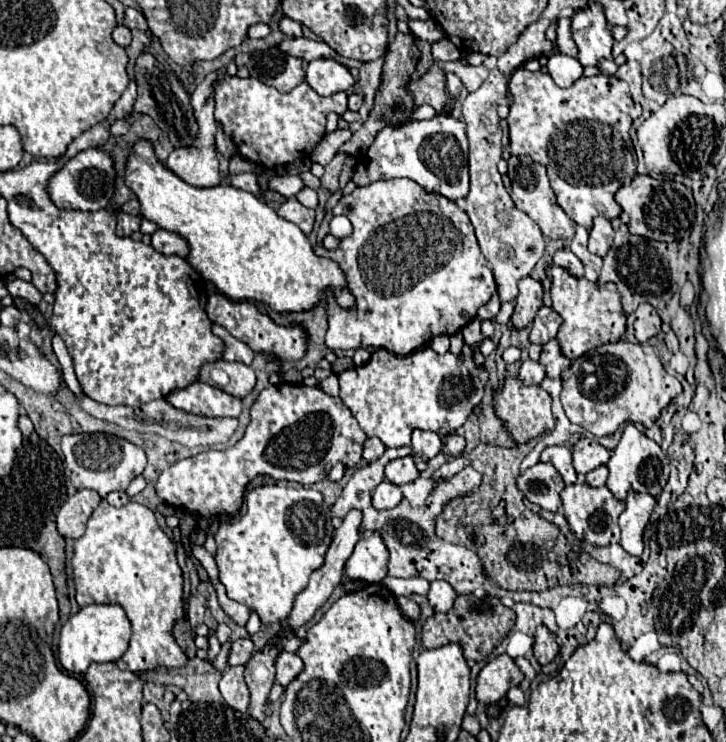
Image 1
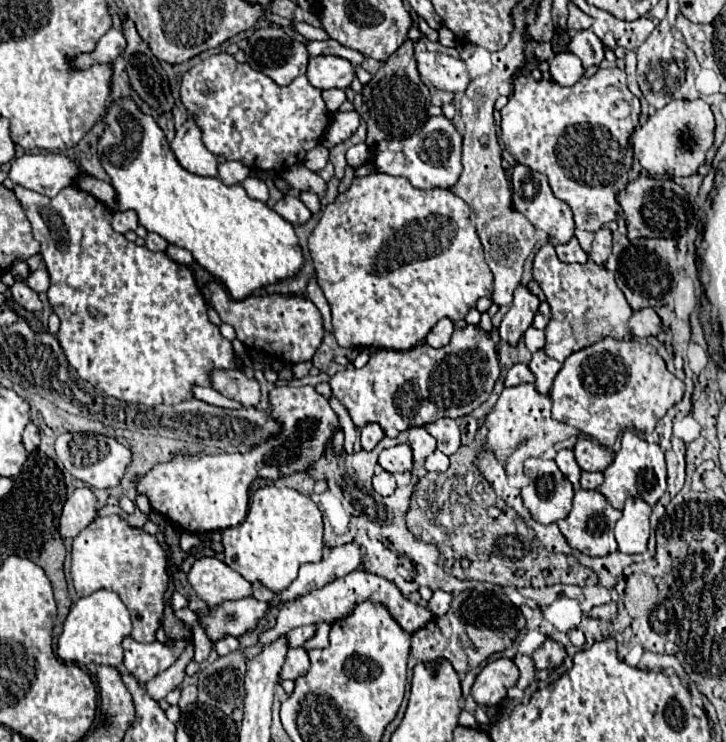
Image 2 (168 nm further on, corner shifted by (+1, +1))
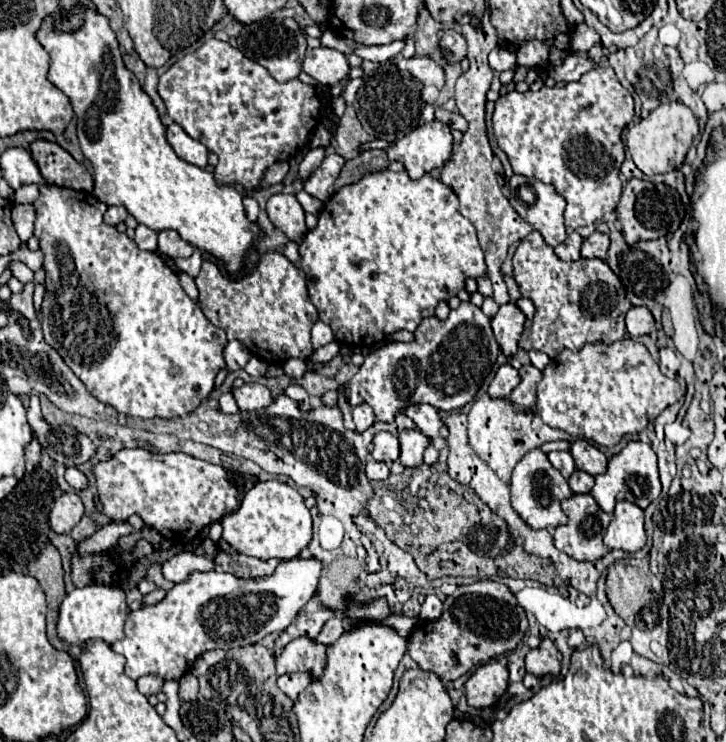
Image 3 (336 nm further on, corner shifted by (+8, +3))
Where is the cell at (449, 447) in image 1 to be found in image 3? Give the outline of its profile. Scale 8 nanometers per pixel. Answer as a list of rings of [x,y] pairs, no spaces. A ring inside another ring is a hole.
[[[422,404],[422,406],[412,406],[412,408],[406,408],[406,416],[410,416],[414,420],[414,424],[430,438],[430,440],[436,440],[436,438],[448,438],[448,428],[446,424],[442,422],[440,414],[436,408],[428,406],[428,404]]]

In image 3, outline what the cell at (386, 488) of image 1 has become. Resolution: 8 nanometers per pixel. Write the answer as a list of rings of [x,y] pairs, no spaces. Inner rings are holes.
[[[370,460],[366,464],[366,476],[370,480],[386,480],[390,476],[390,468],[384,464],[384,462],[376,462],[376,460]]]

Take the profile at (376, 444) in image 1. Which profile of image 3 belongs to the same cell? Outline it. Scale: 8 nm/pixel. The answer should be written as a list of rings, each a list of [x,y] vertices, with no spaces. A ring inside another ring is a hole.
[[[360,404],[360,408],[354,408],[354,424],[356,432],[366,432],[374,424],[374,412],[368,408],[368,404]]]

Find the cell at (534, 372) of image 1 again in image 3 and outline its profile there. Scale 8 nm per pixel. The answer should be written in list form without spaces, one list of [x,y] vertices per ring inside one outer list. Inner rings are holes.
[[[504,364],[504,366],[500,366],[498,374],[494,376],[494,380],[488,388],[488,394],[490,396],[508,396],[518,384],[520,384],[518,370],[510,364]]]

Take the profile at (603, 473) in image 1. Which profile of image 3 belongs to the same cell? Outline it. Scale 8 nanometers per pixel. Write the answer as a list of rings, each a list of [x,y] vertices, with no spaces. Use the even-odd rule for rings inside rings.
[[[574,470],[574,474],[568,478],[570,482],[570,488],[574,494],[582,494],[582,492],[590,492],[592,490],[592,484],[594,484],[594,478],[582,470]]]

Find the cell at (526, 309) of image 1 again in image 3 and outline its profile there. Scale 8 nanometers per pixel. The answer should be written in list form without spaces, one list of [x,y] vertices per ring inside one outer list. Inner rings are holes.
[[[512,300],[504,306],[500,306],[498,314],[492,318],[494,336],[500,344],[500,350],[506,356],[516,354],[518,340],[520,340],[520,334],[522,334],[522,328],[524,328],[524,320],[526,320],[526,316],[522,314],[522,310]]]

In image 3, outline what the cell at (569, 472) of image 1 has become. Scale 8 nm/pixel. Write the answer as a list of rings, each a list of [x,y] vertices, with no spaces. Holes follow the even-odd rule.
[[[550,452],[548,460],[564,478],[570,478],[570,474],[576,470],[574,458],[572,458],[570,452]]]

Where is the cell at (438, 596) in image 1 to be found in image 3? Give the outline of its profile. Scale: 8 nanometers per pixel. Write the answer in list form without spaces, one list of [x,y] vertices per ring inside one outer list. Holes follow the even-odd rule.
[[[428,594],[424,604],[422,604],[420,620],[438,620],[440,614],[442,614],[442,600],[434,594]]]

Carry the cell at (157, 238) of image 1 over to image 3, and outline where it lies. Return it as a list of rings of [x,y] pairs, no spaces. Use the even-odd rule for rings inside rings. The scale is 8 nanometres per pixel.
[[[138,226],[136,228],[136,236],[134,236],[134,240],[136,240],[136,244],[138,244],[138,248],[140,250],[156,250],[156,232],[152,232],[150,228],[146,228],[146,226]]]

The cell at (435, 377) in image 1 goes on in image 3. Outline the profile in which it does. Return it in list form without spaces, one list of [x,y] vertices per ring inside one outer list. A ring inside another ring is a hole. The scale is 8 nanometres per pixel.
[[[462,302],[458,310],[450,312],[446,322],[440,322],[436,316],[424,318],[424,324],[420,324],[414,334],[414,342],[390,342],[366,356],[360,370],[348,380],[348,384],[344,384],[344,398],[352,408],[368,404],[374,410],[378,422],[394,422],[400,412],[414,404],[430,404],[436,410],[450,412],[464,408],[468,402],[474,400],[480,384],[490,374],[492,366],[496,364],[496,356],[500,354],[500,346],[490,328],[490,318],[484,316],[482,310],[474,304]]]

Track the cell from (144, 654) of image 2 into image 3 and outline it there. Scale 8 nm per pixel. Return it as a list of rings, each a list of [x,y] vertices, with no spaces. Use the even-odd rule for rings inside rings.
[[[300,556],[280,562],[272,576],[260,580],[240,580],[214,570],[194,572],[184,584],[176,584],[156,606],[130,612],[124,624],[124,638],[110,648],[126,658],[126,674],[132,680],[144,674],[160,674],[164,680],[180,678],[206,650],[232,650],[254,644],[266,634],[286,630],[300,608],[316,594],[320,574],[320,560]]]

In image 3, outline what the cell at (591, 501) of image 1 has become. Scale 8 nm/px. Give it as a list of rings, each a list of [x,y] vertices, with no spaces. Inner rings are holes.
[[[572,494],[562,502],[562,510],[568,516],[568,524],[554,528],[554,546],[574,560],[600,560],[608,554],[602,538],[612,520],[612,514],[606,514],[590,494]]]

